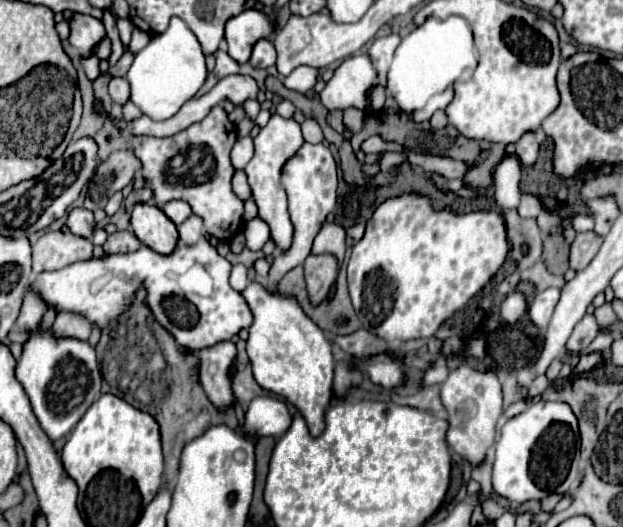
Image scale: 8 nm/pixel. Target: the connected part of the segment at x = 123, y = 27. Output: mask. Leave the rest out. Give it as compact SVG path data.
M116 21L116 27L118 27L118 33L120 33L120 41L122 41L122 45L124 45L124 47L128 47L134 25L132 25L130 21Z

